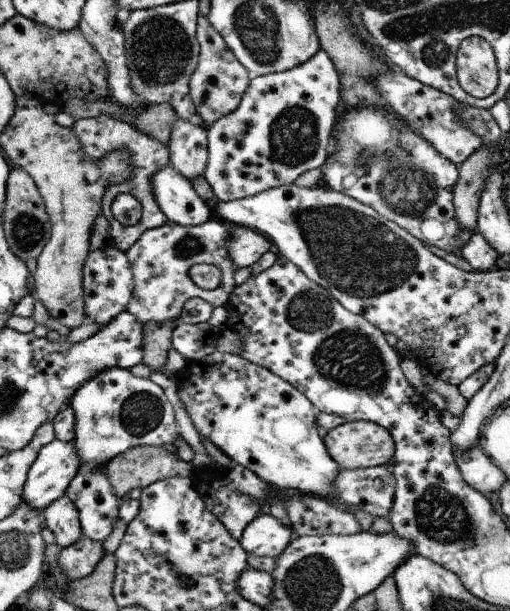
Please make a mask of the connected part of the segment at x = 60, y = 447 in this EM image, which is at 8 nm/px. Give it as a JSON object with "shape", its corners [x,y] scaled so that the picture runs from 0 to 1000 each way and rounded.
{"shape":[[[110,718],[90,730],[57,771],[55,787],[45,804],[45,820],[73,835],[86,835],[98,823],[122,815],[135,802],[137,791],[159,769],[159,748],[143,723]]]}

